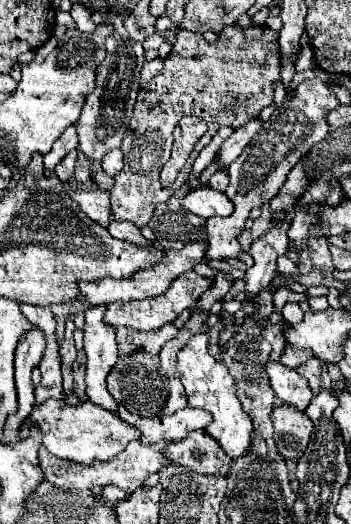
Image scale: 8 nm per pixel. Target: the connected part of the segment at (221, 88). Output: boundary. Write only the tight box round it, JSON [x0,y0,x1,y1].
[111,26,281,226]

